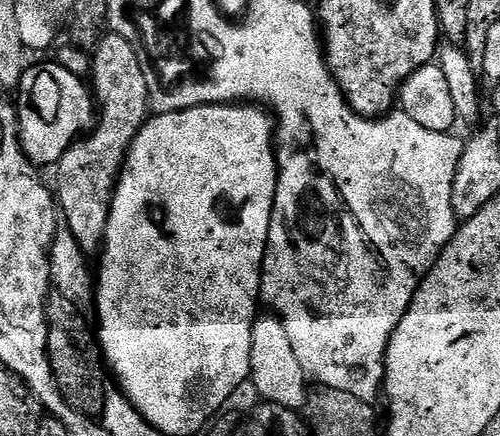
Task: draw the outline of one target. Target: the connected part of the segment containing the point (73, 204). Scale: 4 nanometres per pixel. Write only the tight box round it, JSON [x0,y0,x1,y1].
[57,32,149,255]

